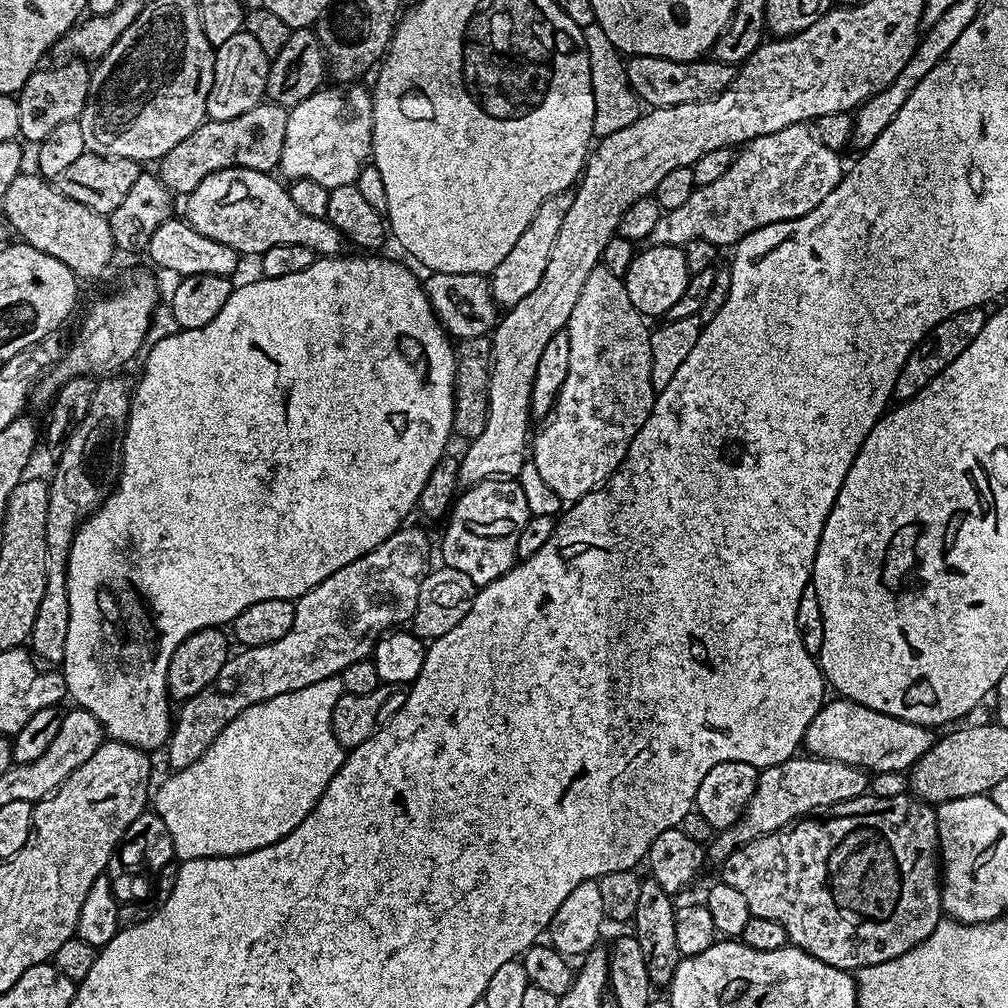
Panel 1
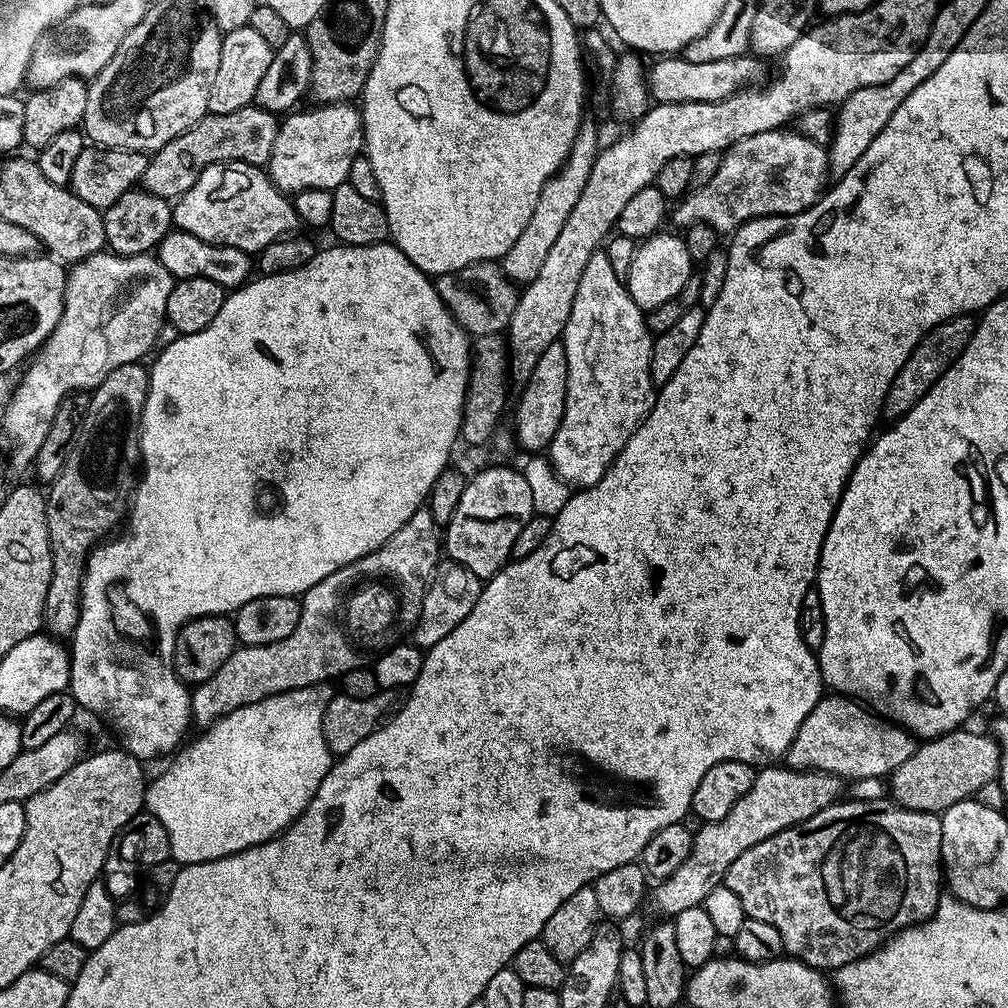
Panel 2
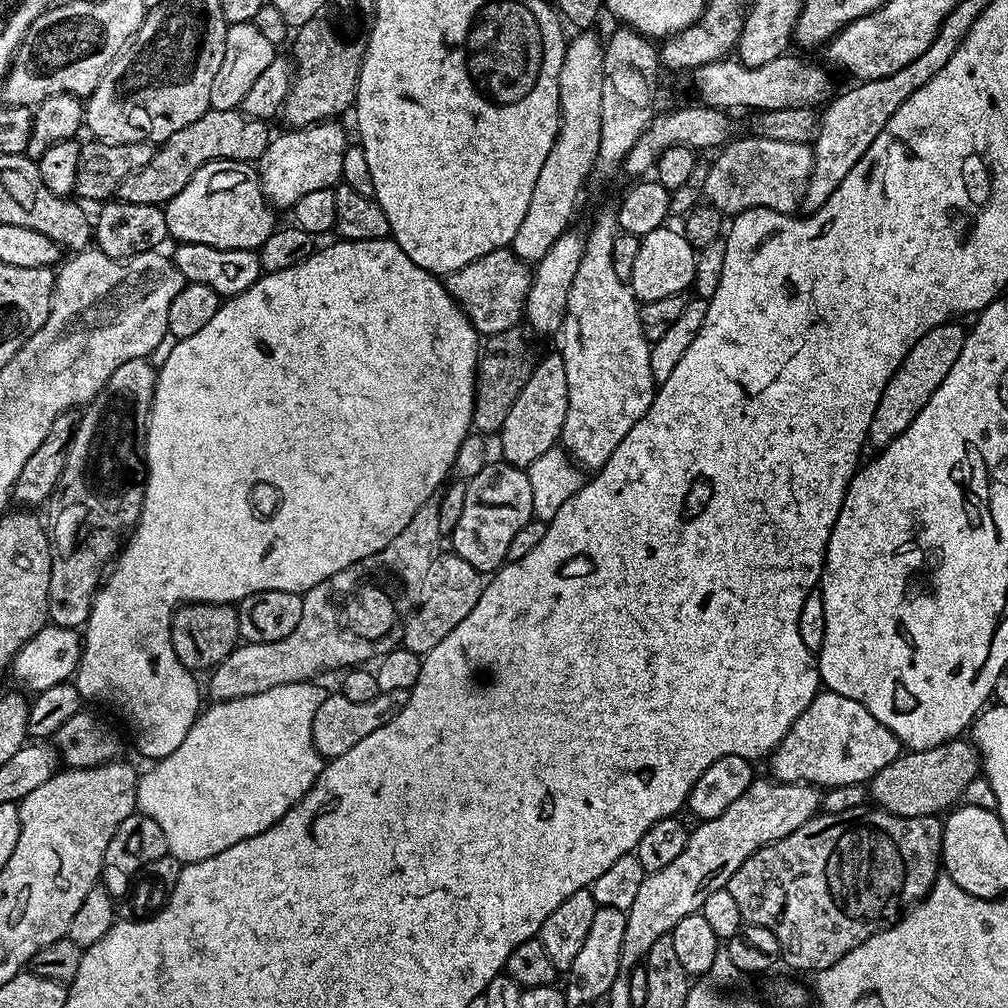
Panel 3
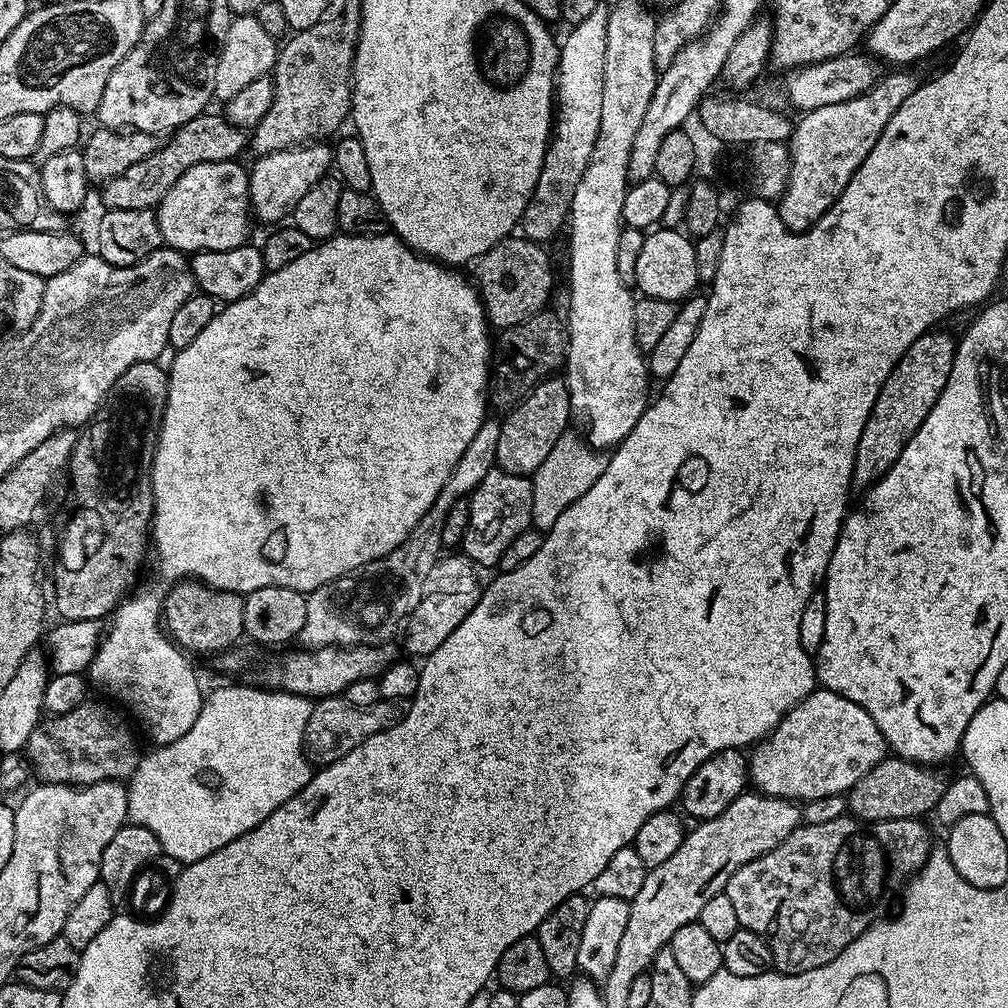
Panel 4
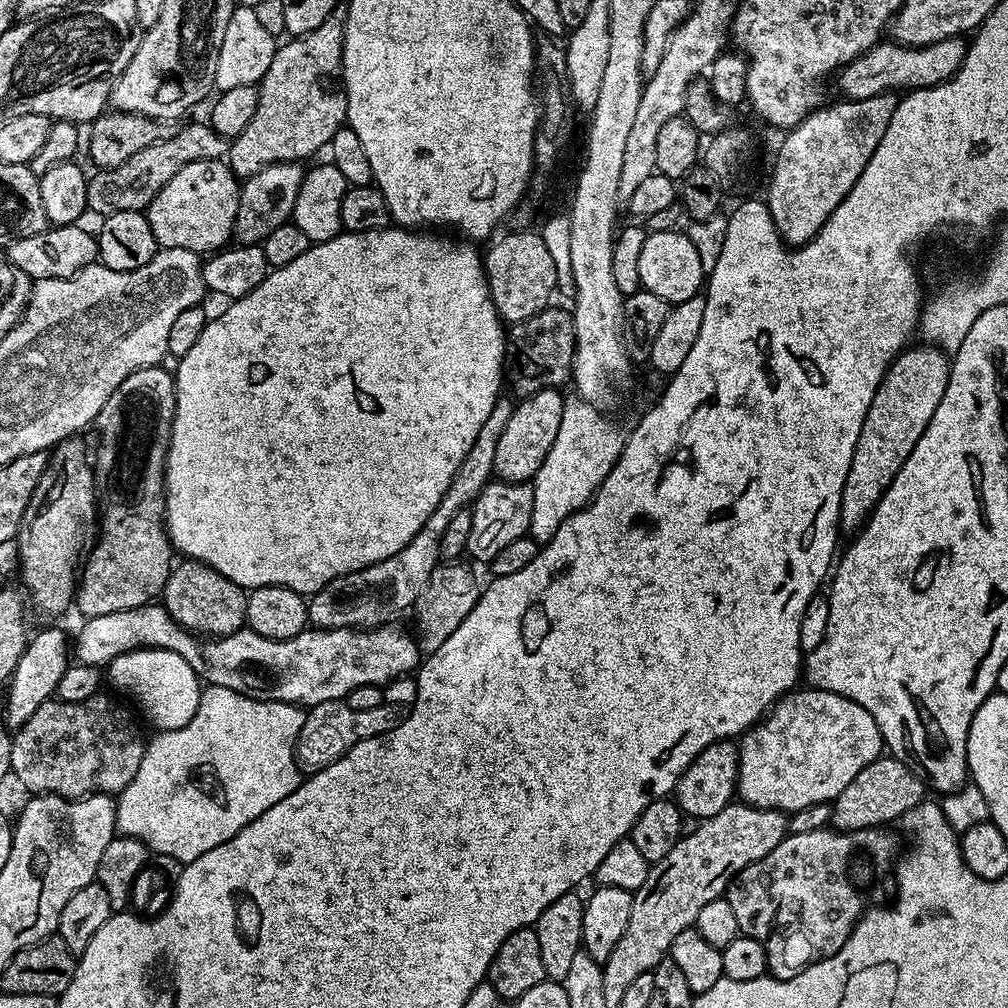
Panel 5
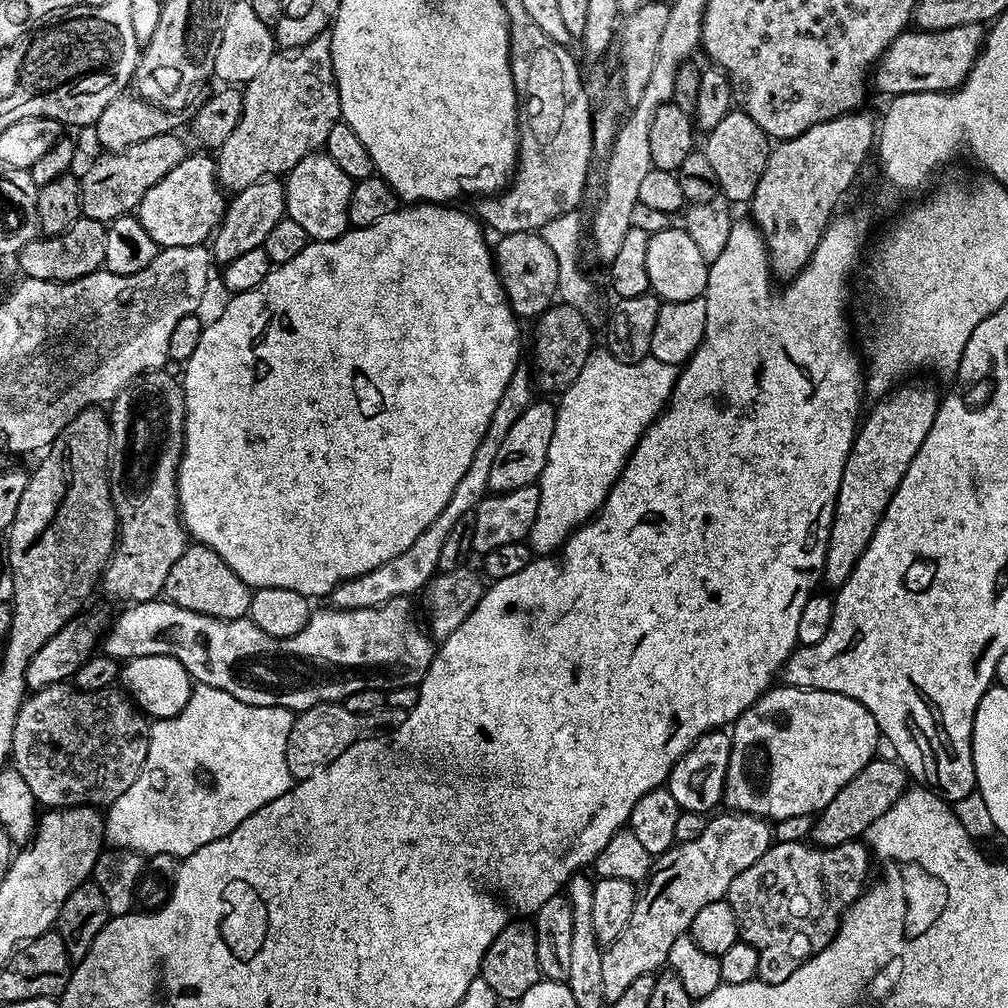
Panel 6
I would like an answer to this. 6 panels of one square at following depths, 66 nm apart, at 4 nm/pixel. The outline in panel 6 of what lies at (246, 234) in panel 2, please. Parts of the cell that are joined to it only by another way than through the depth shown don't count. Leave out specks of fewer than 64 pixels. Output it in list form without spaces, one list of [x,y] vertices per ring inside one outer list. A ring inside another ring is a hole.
[[[189,154],[164,178],[158,178],[158,182],[154,182],[146,194],[142,194],[134,215],[138,222],[142,222],[142,230],[154,238],[157,249],[198,246],[204,244],[220,227],[225,207],[226,196],[216,179],[215,159],[211,155]]]

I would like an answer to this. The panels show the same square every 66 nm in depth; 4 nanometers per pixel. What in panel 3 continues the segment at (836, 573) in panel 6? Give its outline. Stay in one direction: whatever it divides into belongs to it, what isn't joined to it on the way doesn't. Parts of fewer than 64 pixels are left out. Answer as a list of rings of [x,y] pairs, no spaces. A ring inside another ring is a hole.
[[[963,323],[939,324],[934,326],[934,330],[926,330],[926,334],[922,334],[922,338],[914,342],[910,354],[906,354],[906,358],[898,366],[890,382],[886,382],[886,390],[882,390],[882,398],[878,398],[878,410],[874,410],[874,418],[870,418],[867,438],[869,445],[876,444],[877,449],[888,447],[890,441],[898,438],[898,434],[902,434],[902,430],[906,430],[906,426],[914,422],[922,406],[930,402],[934,390],[942,386],[942,378],[950,374],[950,366],[954,366],[954,362],[958,362],[958,354],[962,354],[966,328],[965,325],[960,324]]]

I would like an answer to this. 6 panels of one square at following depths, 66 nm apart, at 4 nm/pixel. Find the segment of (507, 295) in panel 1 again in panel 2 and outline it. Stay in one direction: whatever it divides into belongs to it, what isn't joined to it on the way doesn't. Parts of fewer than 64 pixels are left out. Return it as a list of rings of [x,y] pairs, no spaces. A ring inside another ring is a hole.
[[[588,122],[581,123],[578,134],[574,138],[574,146],[570,146],[570,154],[565,158],[560,171],[546,182],[546,186],[542,186],[542,194],[538,194],[538,206],[534,206],[534,214],[530,214],[530,222],[526,222],[522,234],[518,234],[514,246],[510,246],[510,250],[502,258],[504,273],[513,284],[523,286],[538,278],[538,270],[542,270],[542,265],[546,263],[546,254],[550,254],[558,233],[562,231],[562,226],[566,226],[566,218],[570,218],[570,210],[574,210],[575,203],[582,195],[586,178],[590,178],[590,170],[594,168],[596,154],[601,147],[602,141],[596,133],[595,126]]]

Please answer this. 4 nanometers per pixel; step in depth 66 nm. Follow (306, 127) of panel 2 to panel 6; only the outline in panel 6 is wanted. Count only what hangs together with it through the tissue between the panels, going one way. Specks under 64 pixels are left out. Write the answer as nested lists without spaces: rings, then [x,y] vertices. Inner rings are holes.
[[[279,179],[259,180],[246,186],[246,190],[235,193],[227,201],[220,227],[210,240],[211,259],[215,263],[217,260],[217,265],[223,266],[246,254],[246,250],[263,248],[270,230],[274,230],[274,226],[278,226],[278,222],[285,219],[285,216],[284,185]]]

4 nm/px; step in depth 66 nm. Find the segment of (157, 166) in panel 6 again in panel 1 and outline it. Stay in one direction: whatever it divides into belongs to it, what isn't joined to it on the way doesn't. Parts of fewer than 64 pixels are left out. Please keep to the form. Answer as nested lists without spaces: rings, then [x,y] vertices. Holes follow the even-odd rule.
[[[261,102],[246,114],[238,114],[238,118],[225,120],[205,119],[203,124],[190,134],[190,138],[182,138],[174,150],[170,150],[158,161],[158,175],[161,182],[173,194],[187,194],[206,178],[206,174],[214,174],[227,168],[249,168],[259,172],[272,172],[279,165],[282,142],[286,140],[286,118],[288,109],[280,104]]]

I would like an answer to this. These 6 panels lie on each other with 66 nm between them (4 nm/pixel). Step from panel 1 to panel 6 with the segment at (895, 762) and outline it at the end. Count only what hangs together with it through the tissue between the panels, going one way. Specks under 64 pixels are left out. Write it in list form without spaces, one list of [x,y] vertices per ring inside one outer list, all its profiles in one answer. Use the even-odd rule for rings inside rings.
[[[773,686],[759,696],[731,725],[730,735],[730,766],[726,766],[723,803],[731,811],[762,816],[769,822],[822,811],[830,798],[873,760],[876,747],[882,744],[874,714],[862,702],[837,692],[787,686]]]

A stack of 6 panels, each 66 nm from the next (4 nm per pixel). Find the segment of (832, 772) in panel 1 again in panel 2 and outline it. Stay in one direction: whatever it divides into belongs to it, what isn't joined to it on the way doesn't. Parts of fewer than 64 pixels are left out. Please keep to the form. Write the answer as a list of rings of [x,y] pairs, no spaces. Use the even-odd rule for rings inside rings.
[[[787,766],[761,767],[756,772],[750,790],[742,794],[738,802],[734,802],[726,818],[718,822],[701,823],[700,829],[695,829],[690,858],[686,858],[686,862],[682,862],[674,874],[651,889],[650,904],[652,900],[653,906],[664,918],[675,918],[682,914],[682,910],[690,910],[690,906],[703,905],[706,894],[723,884],[726,870],[730,870],[730,865],[745,850],[750,850],[750,846],[758,846],[758,842],[766,842],[766,838],[782,830],[797,827],[802,821],[837,803],[841,796],[841,777],[829,772],[797,770]]]

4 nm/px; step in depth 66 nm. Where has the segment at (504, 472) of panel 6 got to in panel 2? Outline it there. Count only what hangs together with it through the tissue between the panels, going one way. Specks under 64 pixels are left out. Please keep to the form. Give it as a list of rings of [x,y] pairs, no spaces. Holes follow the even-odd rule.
[[[557,342],[546,346],[542,358],[538,358],[538,366],[530,374],[528,380],[523,381],[520,392],[520,401],[516,404],[516,440],[528,451],[528,454],[540,454],[552,443],[552,435],[558,430],[564,413],[566,402],[566,382],[568,381],[568,363],[566,362],[566,350],[563,343]]]

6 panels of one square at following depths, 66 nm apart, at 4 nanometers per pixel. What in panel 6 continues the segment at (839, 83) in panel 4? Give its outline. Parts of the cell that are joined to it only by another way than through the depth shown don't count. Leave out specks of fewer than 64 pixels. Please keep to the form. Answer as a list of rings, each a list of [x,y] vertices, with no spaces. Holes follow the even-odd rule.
[[[984,24],[950,26],[950,30],[905,30],[874,65],[870,80],[884,98],[902,94],[922,94],[923,92],[954,92],[974,66],[984,45],[986,28]]]

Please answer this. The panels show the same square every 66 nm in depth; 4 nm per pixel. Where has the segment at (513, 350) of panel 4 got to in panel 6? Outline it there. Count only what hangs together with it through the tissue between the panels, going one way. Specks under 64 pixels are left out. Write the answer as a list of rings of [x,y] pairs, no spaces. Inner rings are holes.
[[[556,302],[547,308],[535,321],[536,329],[532,332],[532,361],[530,367],[534,384],[541,393],[559,394],[564,392],[578,378],[586,358],[593,351],[592,332],[572,302]]]

